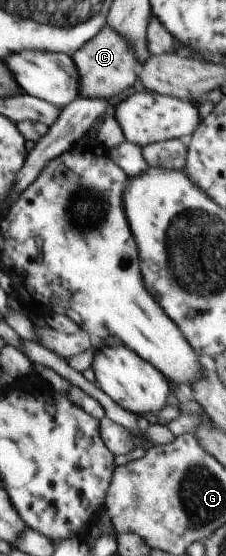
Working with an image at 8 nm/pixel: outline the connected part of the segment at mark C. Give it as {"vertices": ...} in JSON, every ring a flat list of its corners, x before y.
{"vertices":[[107,25,97,33,97,37,89,39,70,56,79,73,79,97,83,99,105,99,114,103,119,97,138,88,138,61,125,37,121,37]]}

